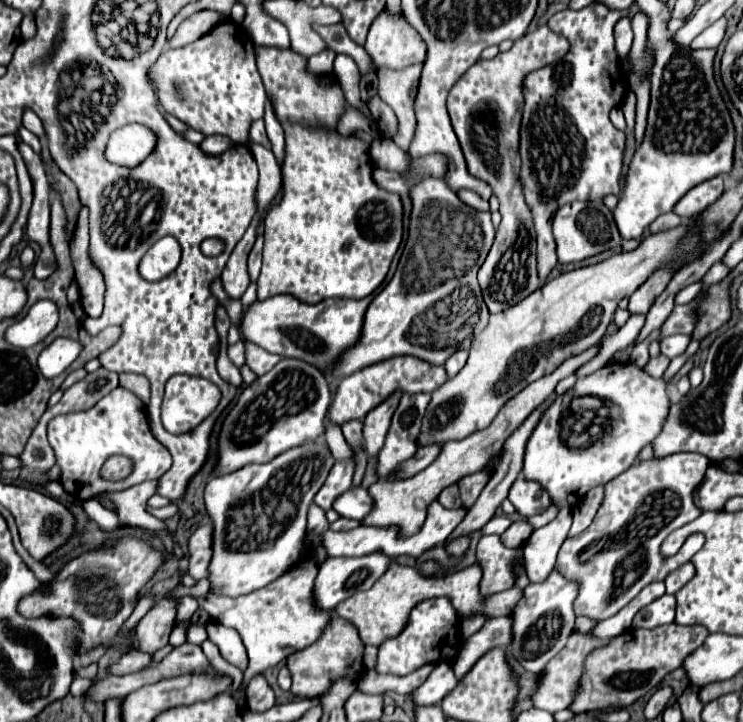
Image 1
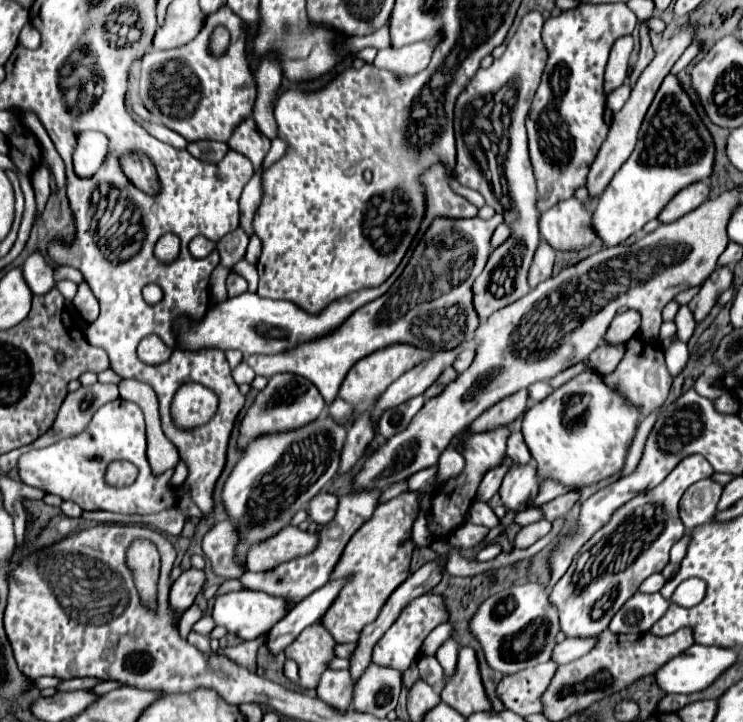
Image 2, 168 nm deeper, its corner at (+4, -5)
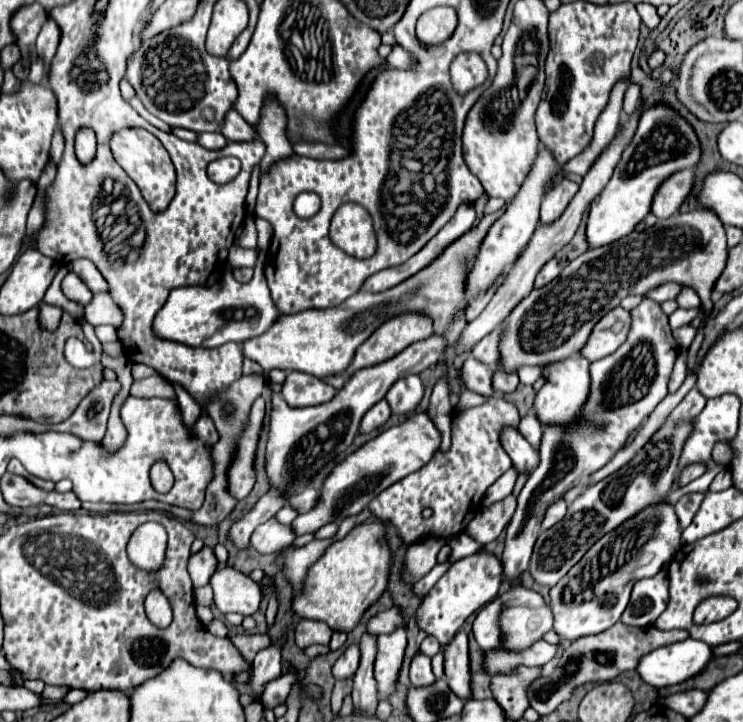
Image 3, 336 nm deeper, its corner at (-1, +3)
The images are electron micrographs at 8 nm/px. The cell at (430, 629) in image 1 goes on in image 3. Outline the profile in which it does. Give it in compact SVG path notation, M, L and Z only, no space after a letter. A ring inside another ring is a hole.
M397 606L379 612L377 616L369 618L367 624L365 624L367 632L375 634L375 636L377 634L389 634L389 632L395 630L395 626L403 626L403 614L401 614L401 610Z

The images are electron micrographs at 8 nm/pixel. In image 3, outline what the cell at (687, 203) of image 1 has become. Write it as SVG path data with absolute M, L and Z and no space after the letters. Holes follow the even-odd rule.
M687 168L671 174L671 178L667 178L667 182L663 182L655 192L651 212L657 218L673 216L687 198L687 194L691 192L691 186L693 186L693 170Z

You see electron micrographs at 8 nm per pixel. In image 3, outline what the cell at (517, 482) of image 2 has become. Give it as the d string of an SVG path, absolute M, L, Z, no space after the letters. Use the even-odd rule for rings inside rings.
M511 426L503 428L501 430L501 446L505 448L509 458L513 460L513 466L519 472L533 470L539 462L537 450L523 438L523 434L519 434L519 428L511 428Z

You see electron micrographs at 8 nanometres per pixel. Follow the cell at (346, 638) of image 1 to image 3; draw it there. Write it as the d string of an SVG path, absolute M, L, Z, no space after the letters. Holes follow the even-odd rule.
M301 620L295 626L295 644L299 648L307 648L313 644L329 644L333 630L319 620Z

